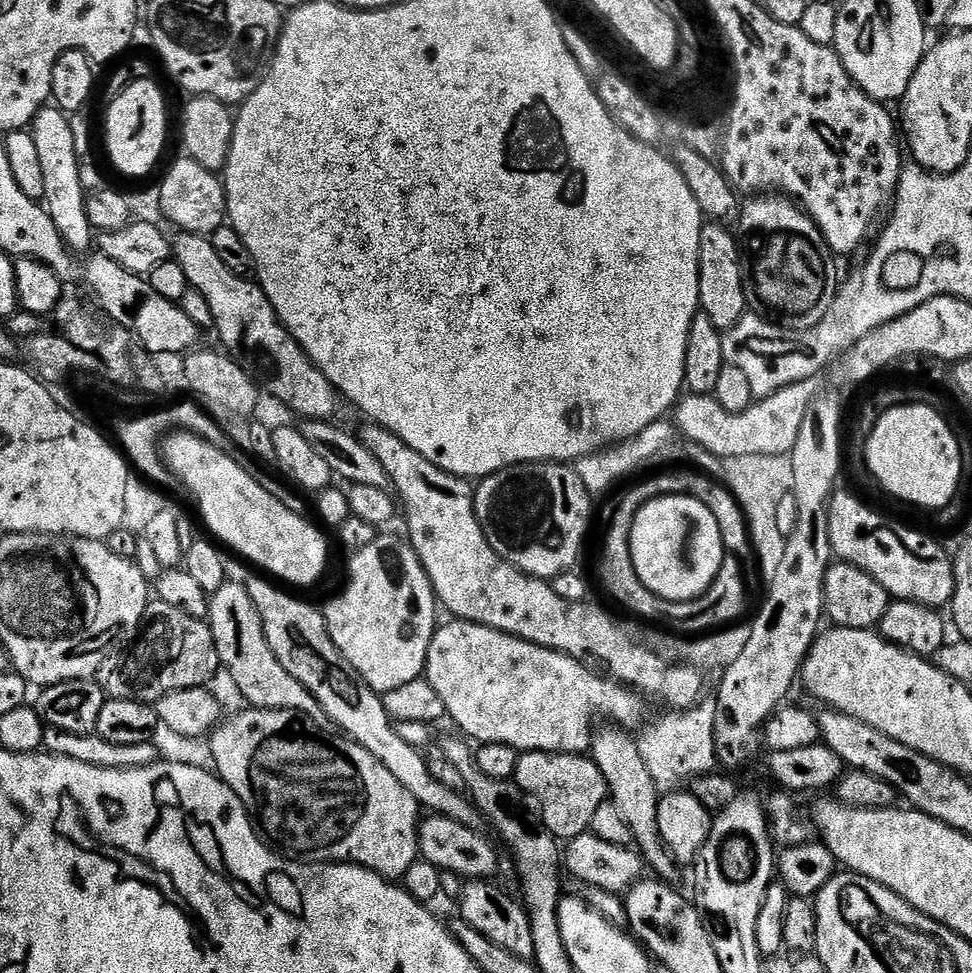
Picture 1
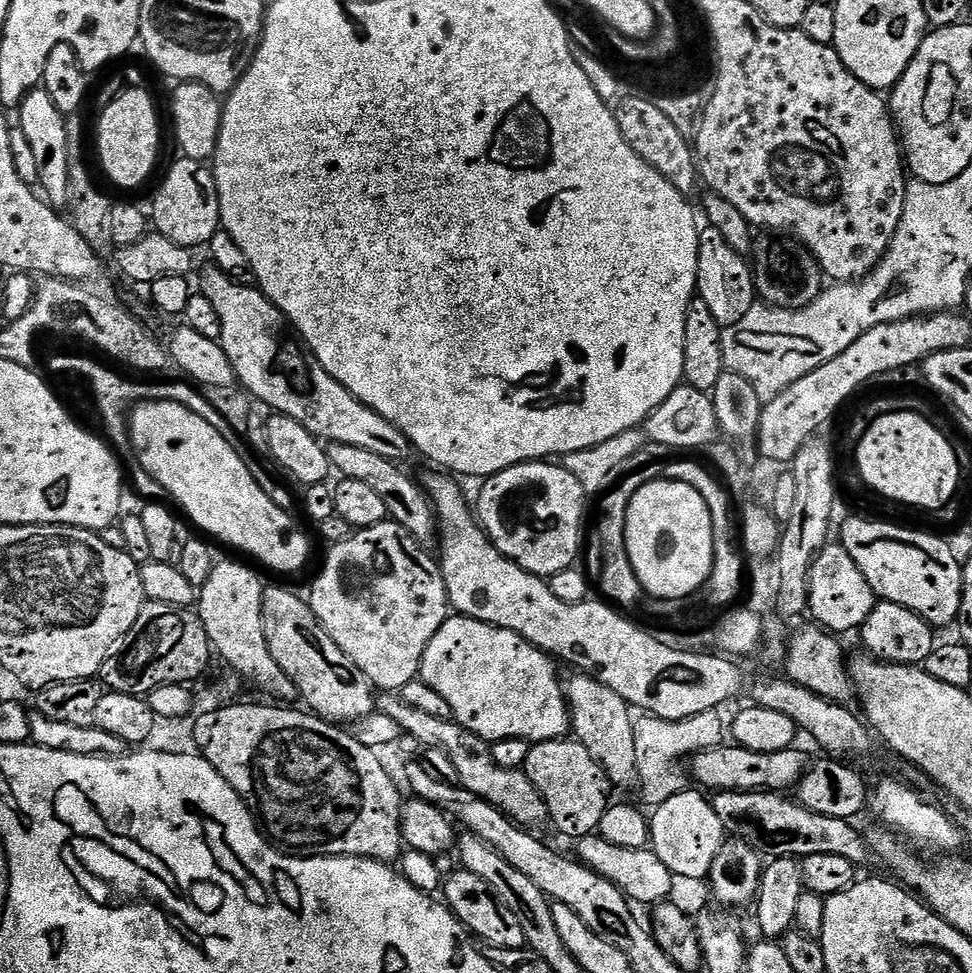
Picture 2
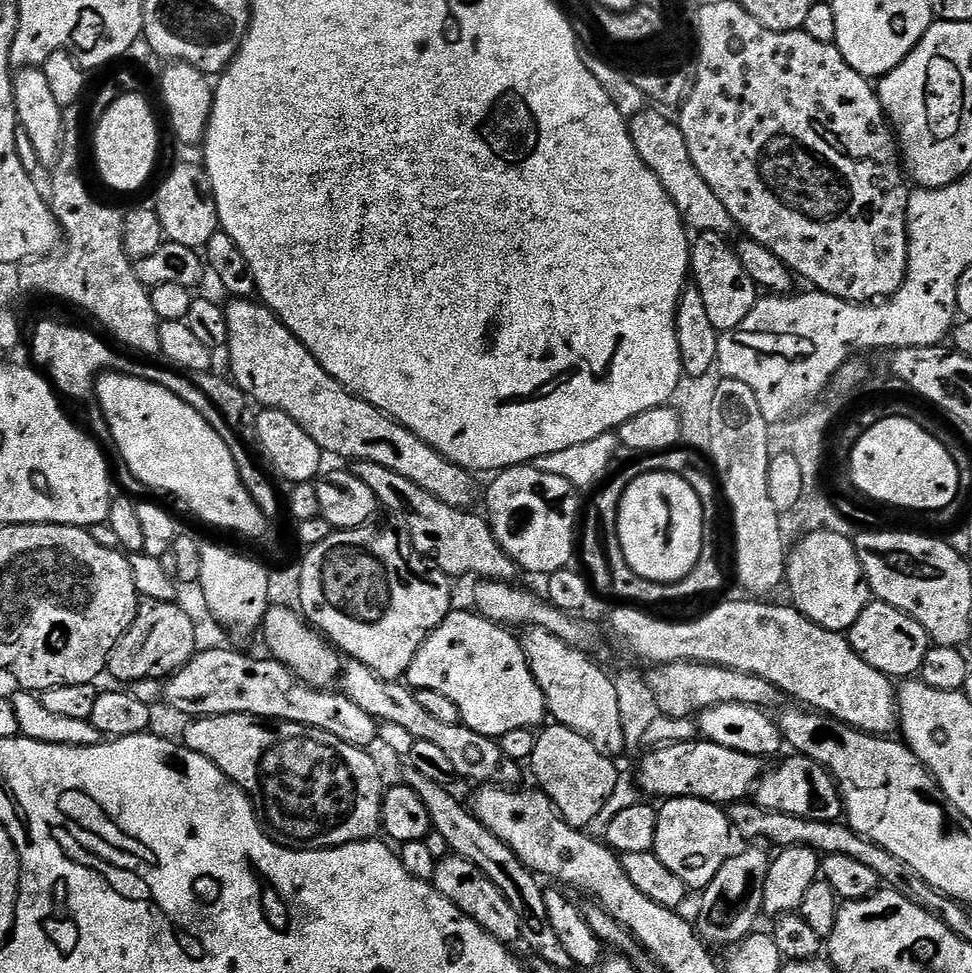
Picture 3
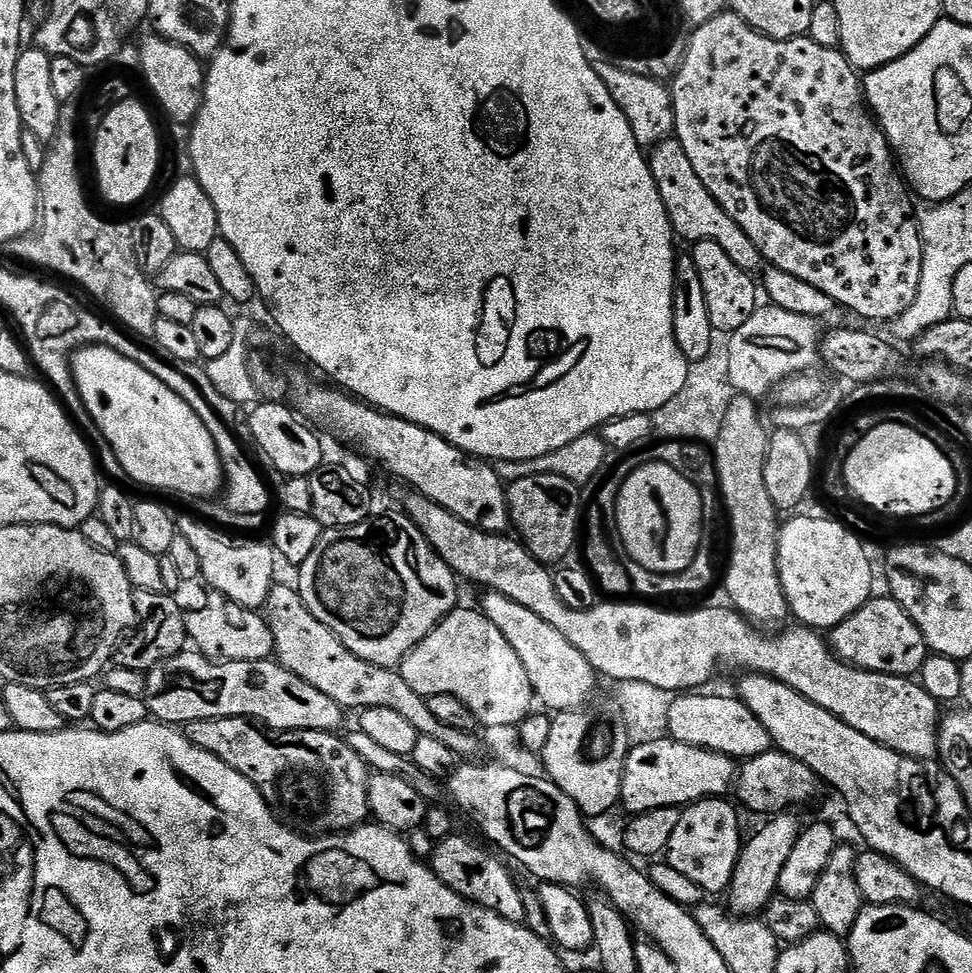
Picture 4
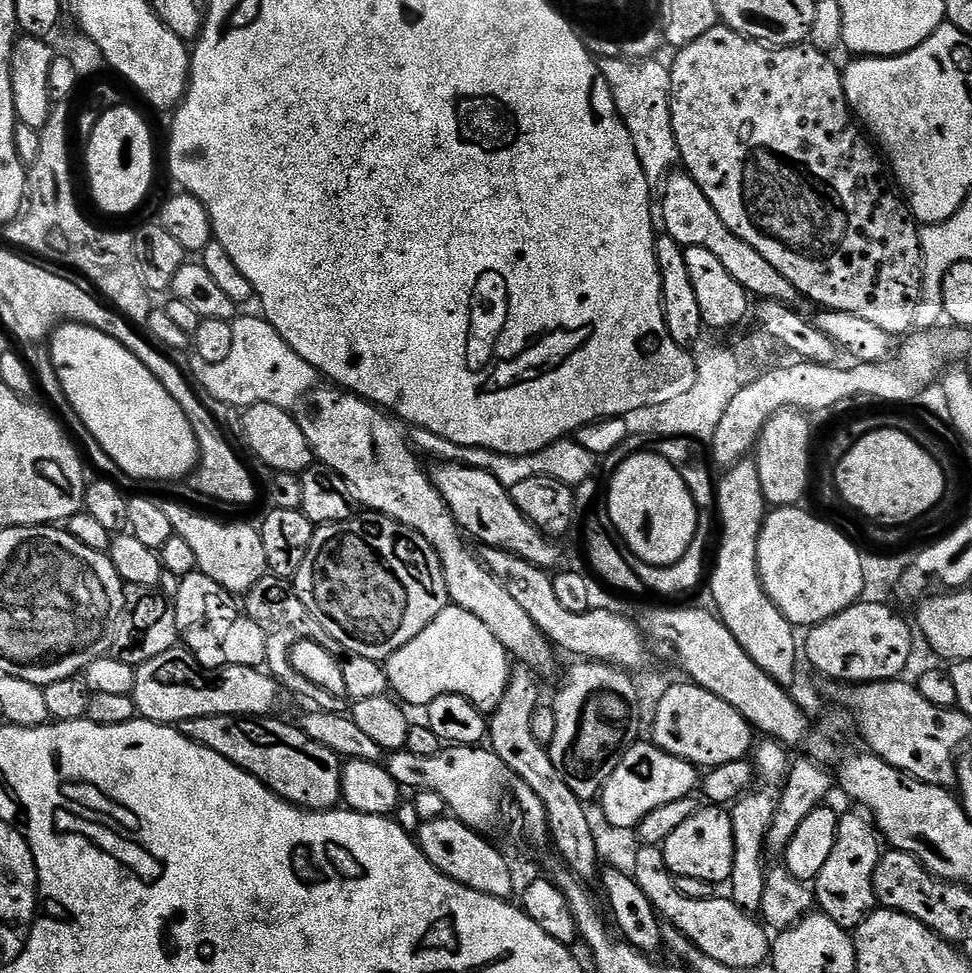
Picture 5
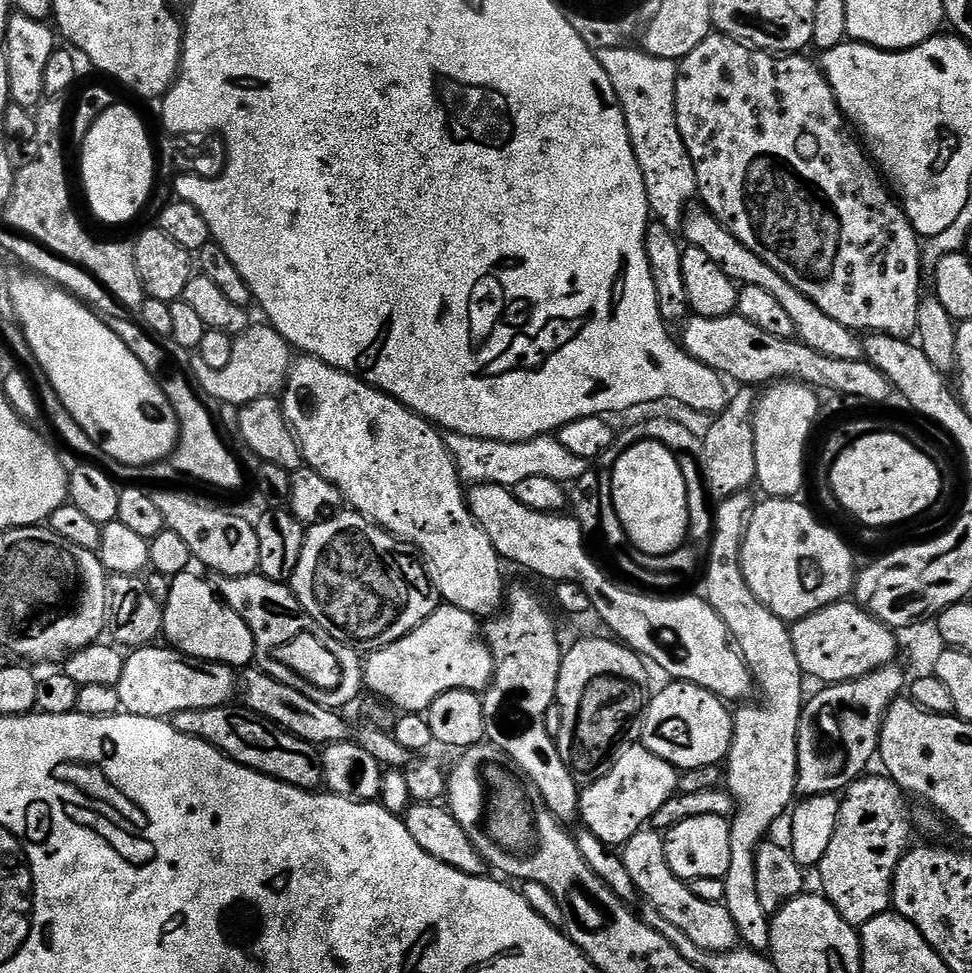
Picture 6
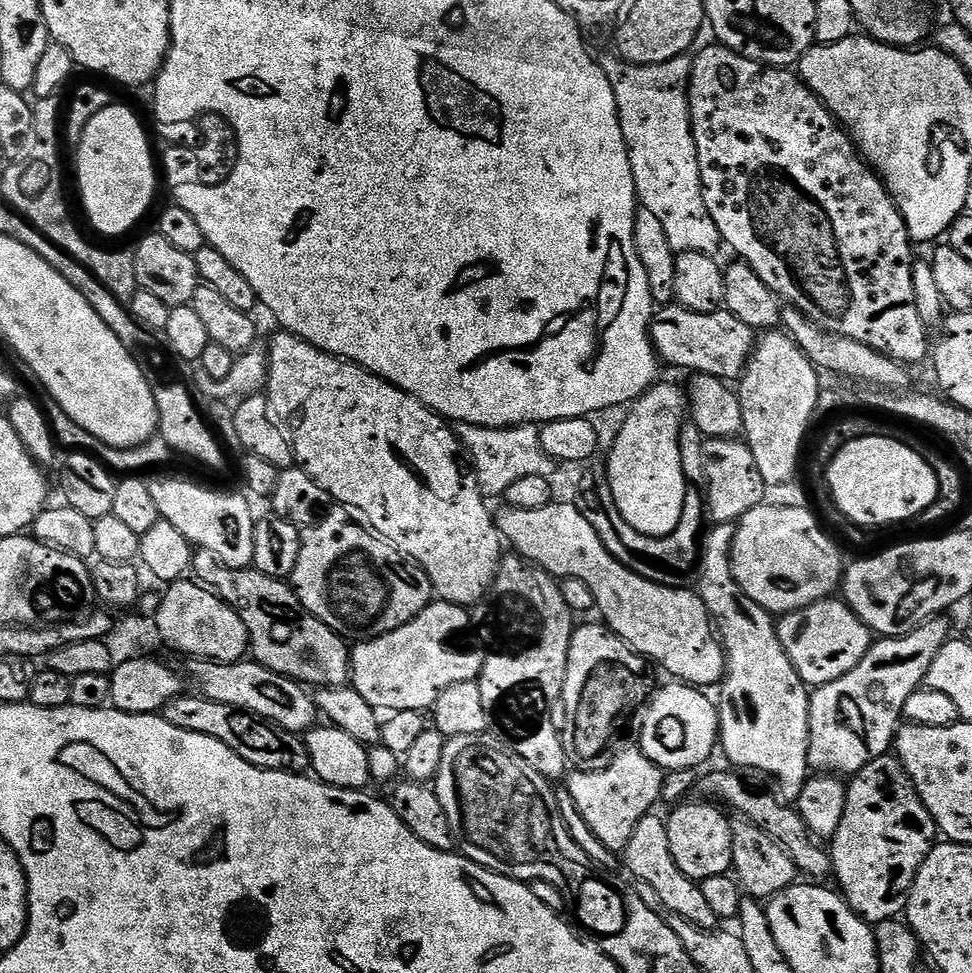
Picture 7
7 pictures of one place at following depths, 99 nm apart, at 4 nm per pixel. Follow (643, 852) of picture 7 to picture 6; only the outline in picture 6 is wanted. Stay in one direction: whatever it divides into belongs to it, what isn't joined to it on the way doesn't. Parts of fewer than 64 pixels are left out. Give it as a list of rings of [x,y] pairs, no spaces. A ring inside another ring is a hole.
[[[651,826],[641,828],[622,845],[622,857],[637,893],[641,897],[645,896],[643,899],[652,904],[654,910],[666,918],[666,922],[684,931],[694,941],[694,946],[702,946],[702,950],[707,952],[730,952],[740,944],[738,926],[734,924],[734,918],[730,918],[723,903],[703,901],[696,897],[691,883],[679,880],[672,873],[666,862],[663,835],[657,829]]]

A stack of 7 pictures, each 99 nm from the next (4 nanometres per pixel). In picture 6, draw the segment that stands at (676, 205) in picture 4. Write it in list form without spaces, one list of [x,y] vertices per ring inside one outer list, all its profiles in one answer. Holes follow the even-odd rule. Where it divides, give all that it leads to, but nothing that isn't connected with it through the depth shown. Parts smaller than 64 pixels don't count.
[[[689,207],[684,213],[682,236],[685,241],[688,239],[687,243],[691,247],[704,251],[709,258],[714,258],[714,262],[718,262],[718,266],[722,266],[724,273],[736,281],[737,285],[749,284],[767,290],[786,309],[786,314],[790,314],[790,322],[796,327],[796,336],[806,346],[810,346],[810,350],[826,354],[826,358],[865,359],[861,337],[853,329],[842,326],[842,322],[834,322],[830,314],[818,310],[818,306],[814,306],[814,302],[810,302],[810,298],[803,296],[797,288],[790,286],[790,282],[786,282],[786,278],[782,278],[782,274],[778,274],[774,266],[762,262],[758,254],[754,254],[746,245],[738,242],[738,238],[734,238],[734,234],[730,234],[730,230],[725,228],[707,208]]]

